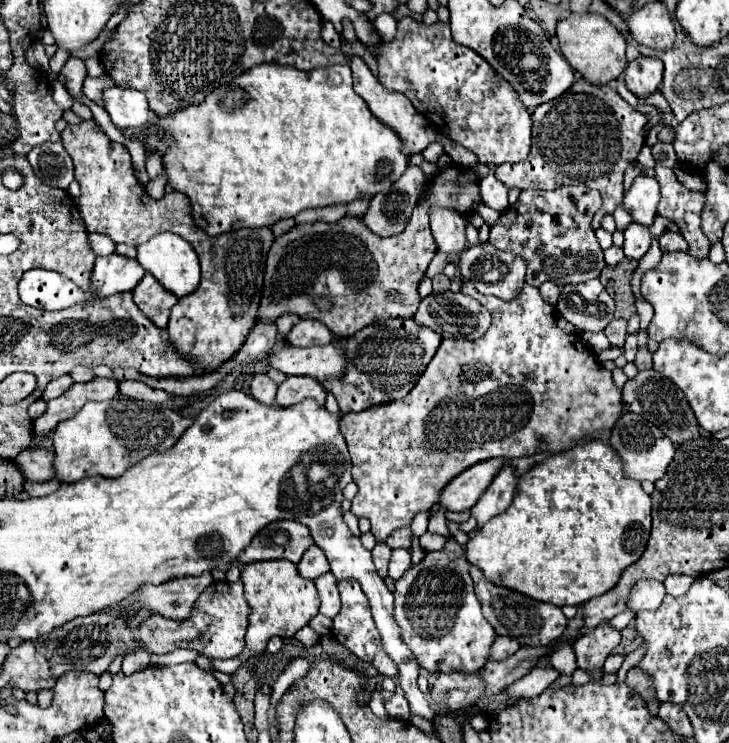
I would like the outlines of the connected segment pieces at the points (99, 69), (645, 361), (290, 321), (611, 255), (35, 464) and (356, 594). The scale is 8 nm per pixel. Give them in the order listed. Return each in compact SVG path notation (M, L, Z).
M95 56L83 58L83 62L85 62L85 68L87 68L87 76L101 76L105 72L99 58L95 58Z
M645 338L641 340L641 344L639 344L639 350L637 350L637 358L635 358L635 366L639 368L639 370L649 370L651 368L651 352L647 350L647 344L645 344Z
M283 314L283 316L279 316L279 320L275 322L275 326L277 326L277 330L279 330L281 336L287 336L287 332L289 332L299 320L301 320L301 318L295 316L295 314Z
M611 246L611 248L607 248L603 254L605 254L605 262L607 262L609 266L621 264L621 262L625 260L625 254L623 254L623 250L621 250L621 248L617 248L617 246Z
M31 446L15 458L19 468L23 468L23 476L33 482L47 482L55 476L53 460L55 460L55 454L39 446Z
M339 580L337 588L339 588L339 594L341 594L341 612L333 620L333 636L341 644L345 644L357 658L373 664L379 670L379 674L395 678L395 664L387 656L387 652L383 652L383 646L381 646L381 640L379 640L379 630L375 628L371 608L367 604L367 596L361 590L359 582L357 580Z

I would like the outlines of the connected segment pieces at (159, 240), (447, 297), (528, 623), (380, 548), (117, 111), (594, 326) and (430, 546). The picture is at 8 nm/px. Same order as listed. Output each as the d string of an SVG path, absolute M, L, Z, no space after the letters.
M161 232L161 234L153 236L151 240L147 240L145 244L139 244L137 246L137 262L147 272L151 272L169 292L173 292L179 298L191 294L191 290L195 290L199 284L199 258L195 254L193 246L177 234Z
M447 290L447 292L441 292L441 294L433 292L427 298L423 298L421 304L419 304L417 314L413 316L413 320L417 324L423 324L423 326L431 328L433 332L439 332L439 336L443 336L443 338L453 338L453 340L465 338L465 340L475 342L487 332L487 328L491 324L491 314L475 298L465 296L461 292Z
M471 566L471 578L475 582L475 594L477 594L477 598L483 606L483 616L495 628L495 632L499 636L515 638L523 646L549 646L551 642L561 638L561 634L567 626L567 618L563 616L559 606L549 604L549 602L533 600L533 598L529 598L525 594L519 594L519 592L515 592L511 588L505 588L505 586L491 584L483 576L483 572L475 566Z
M377 544L377 546L371 550L371 554L373 554L373 564L375 564L379 576L385 578L385 576L387 576L387 562L389 562L389 558L391 558L391 548L389 548L387 544Z
M111 88L103 94L105 110L117 128L145 130L149 124L149 104L143 92L131 88Z
M595 278L587 284L563 286L557 312L583 332L599 332L613 320L615 302L603 284Z
M425 532L425 534L419 538L419 542L421 542L421 546L423 546L425 550L439 550L439 548L443 548L445 538L443 538L443 536L439 536L439 534Z

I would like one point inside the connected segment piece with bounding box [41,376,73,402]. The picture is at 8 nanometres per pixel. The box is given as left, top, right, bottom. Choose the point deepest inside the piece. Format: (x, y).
(54, 389)

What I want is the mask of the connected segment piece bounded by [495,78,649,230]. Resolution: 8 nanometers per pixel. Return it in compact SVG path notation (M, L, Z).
M577 78L575 84L563 92L561 96L541 104L533 112L533 146L531 154L517 164L501 164L495 174L503 184L509 188L517 186L521 190L553 190L557 186L565 184L565 178L577 184L585 184L589 188L595 188L601 192L603 206L599 212L593 216L593 230L601 226L601 220L607 214L613 214L613 210L621 204L623 198L623 172L625 168L637 160L639 150L643 148L643 136L645 136L645 126L649 118L635 108L631 108L619 92L615 92L609 84L591 84L583 78Z

